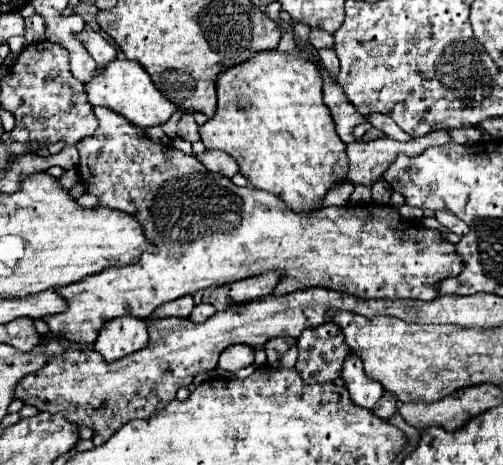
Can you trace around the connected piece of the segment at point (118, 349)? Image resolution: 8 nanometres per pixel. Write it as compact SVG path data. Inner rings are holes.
M119 316L103 326L93 348L103 354L107 362L113 362L125 354L137 352L139 346L145 344L145 338L149 338L145 320L137 316Z

